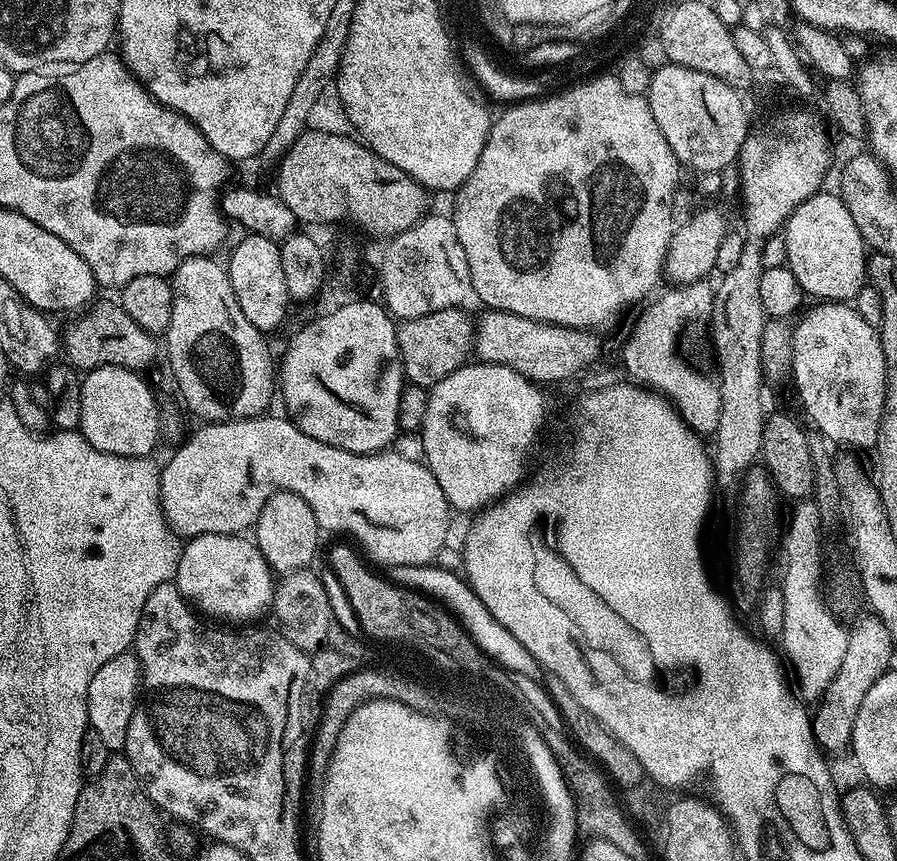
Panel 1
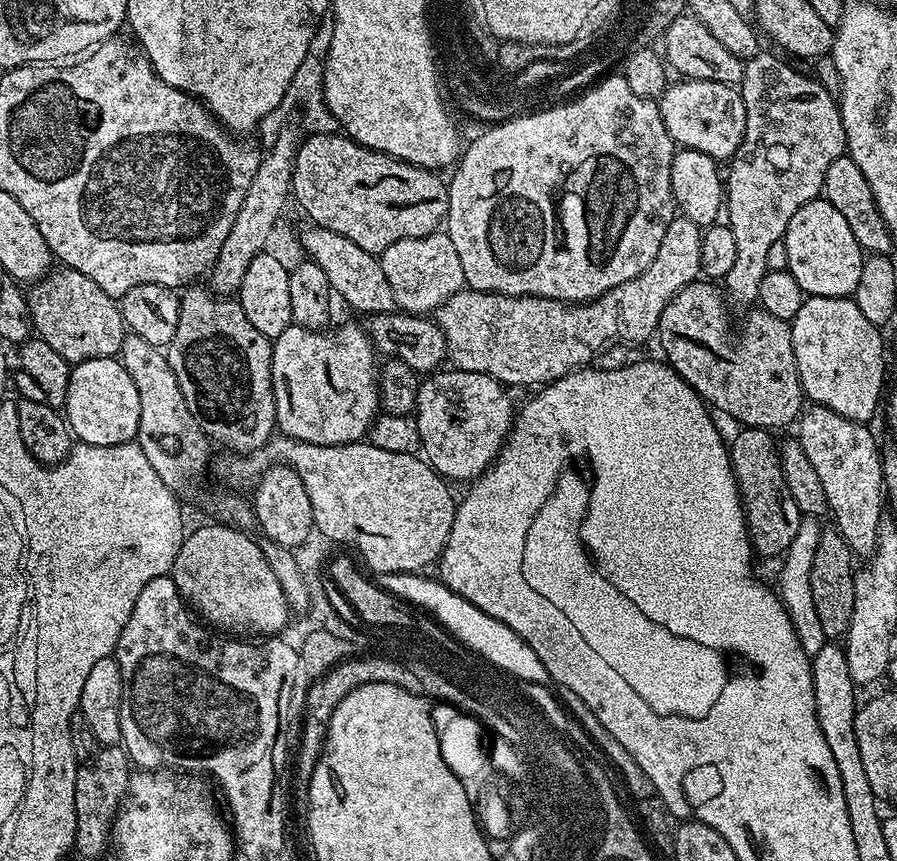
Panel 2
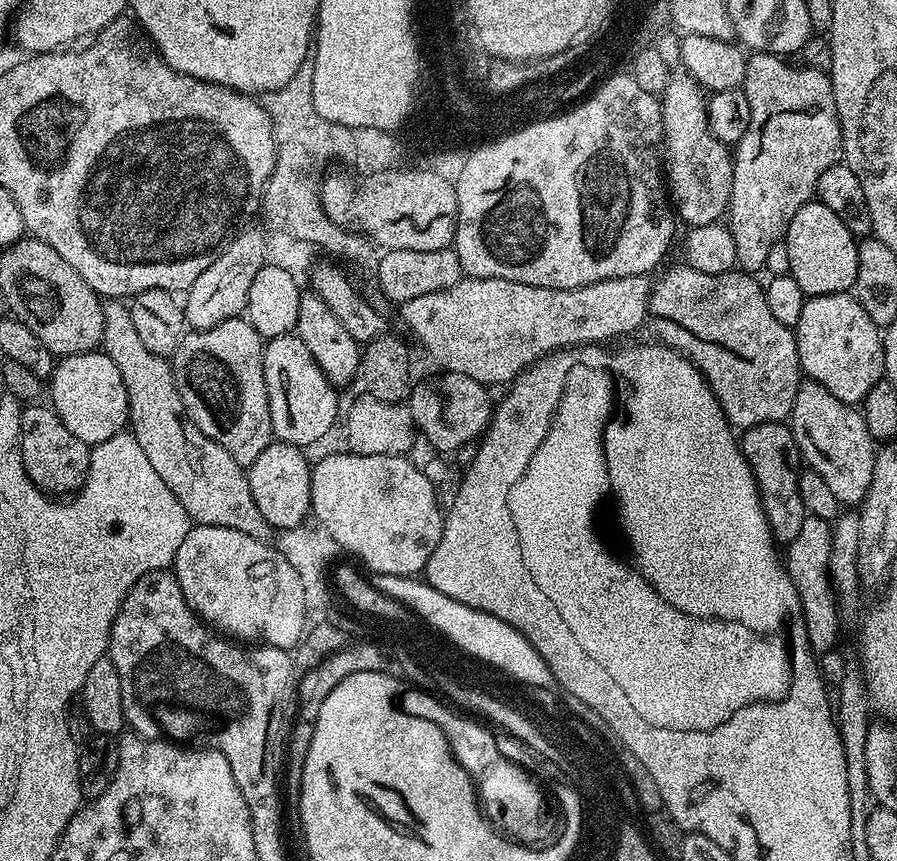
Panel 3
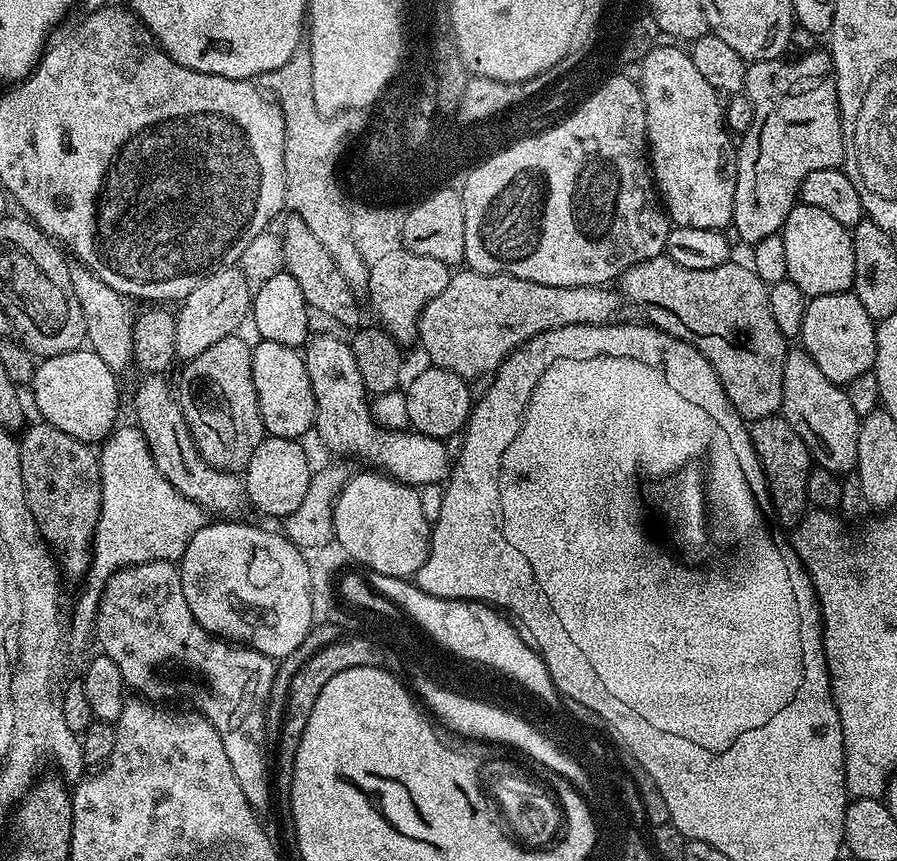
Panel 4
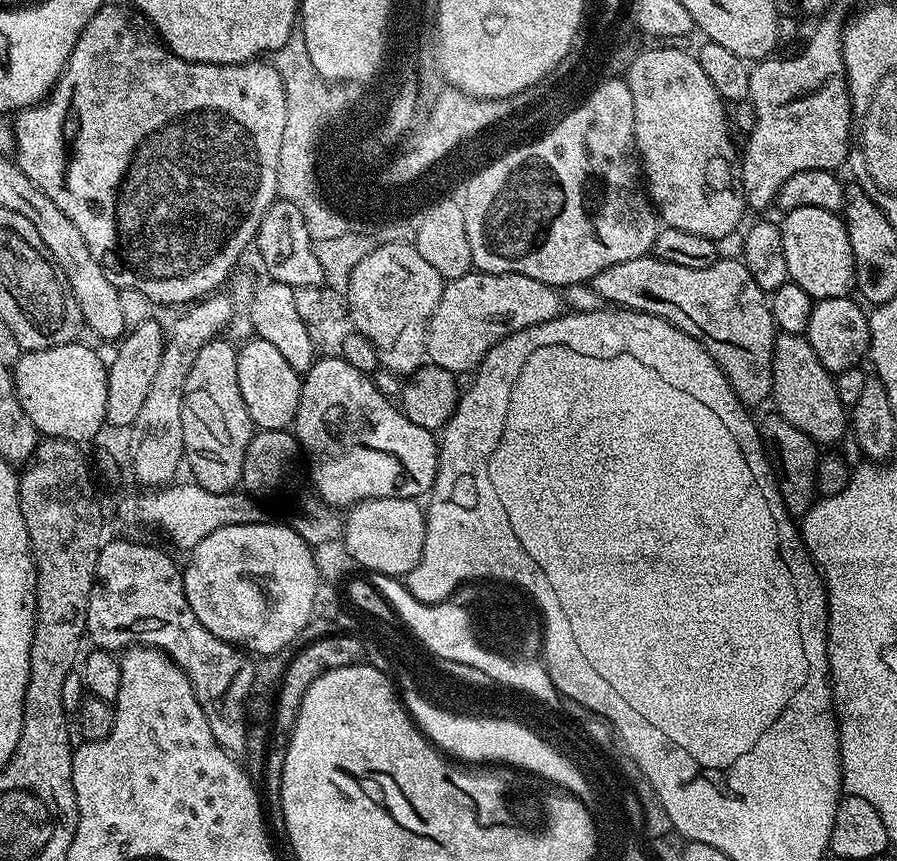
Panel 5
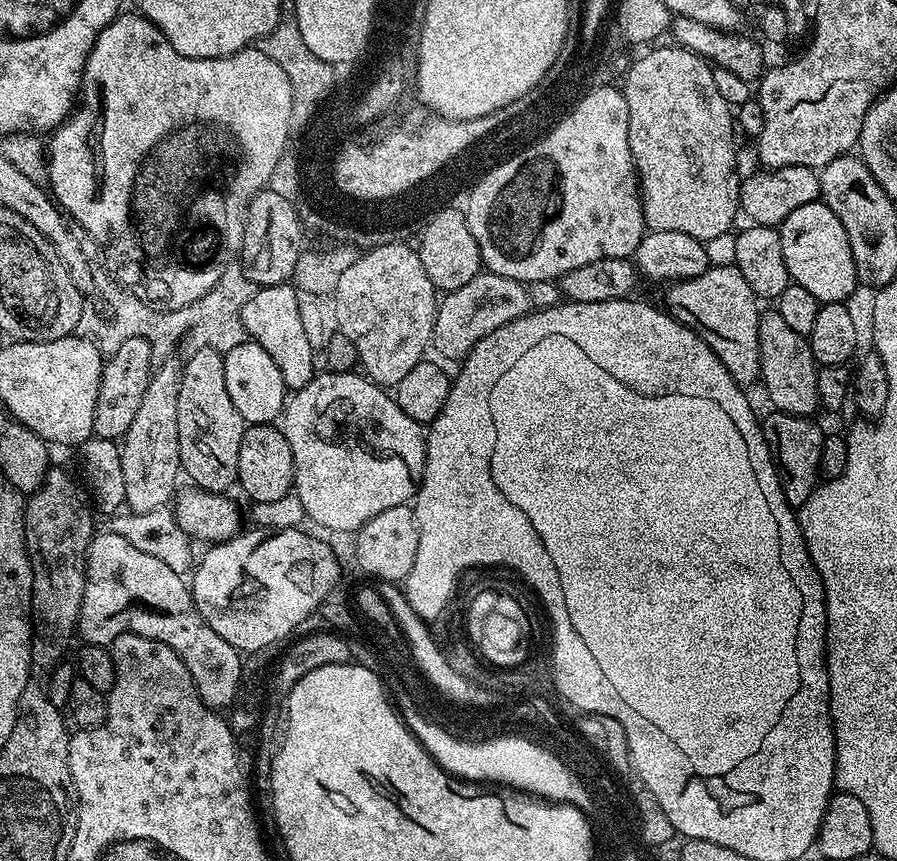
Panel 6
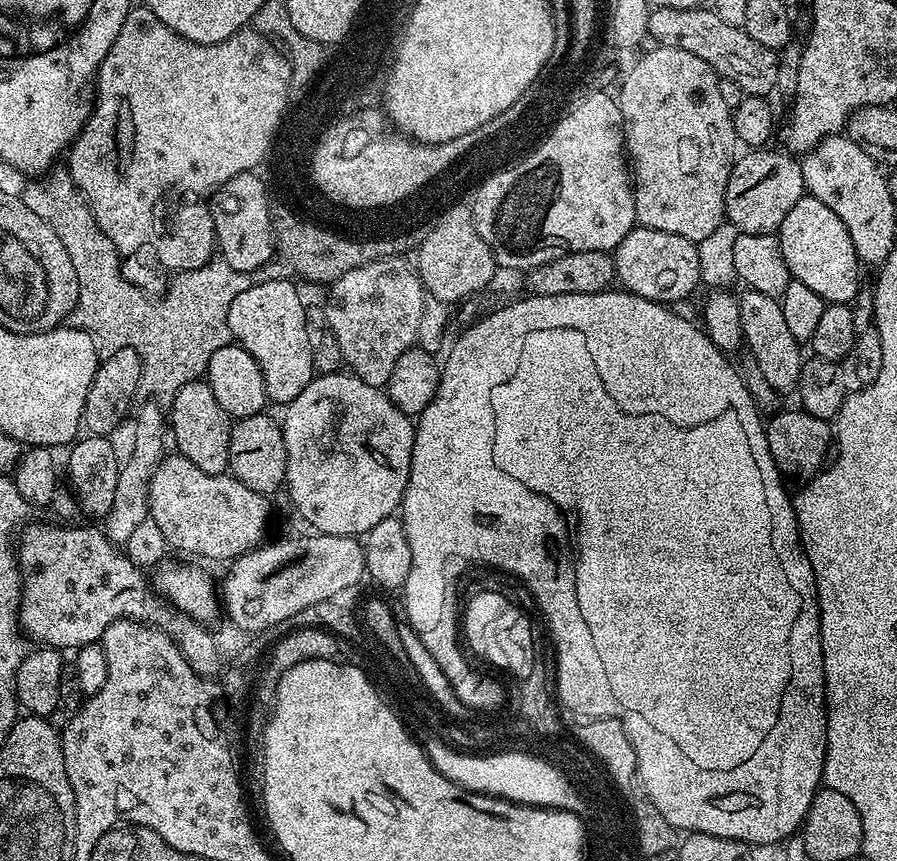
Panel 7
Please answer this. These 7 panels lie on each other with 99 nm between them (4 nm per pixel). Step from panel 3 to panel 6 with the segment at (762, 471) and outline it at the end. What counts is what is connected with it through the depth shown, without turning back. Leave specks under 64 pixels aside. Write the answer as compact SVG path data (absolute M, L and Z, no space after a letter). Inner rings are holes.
M769 411L769 415L761 419L761 428L768 449L771 450L772 461L779 474L779 482L784 496L792 507L804 505L807 498L818 486L820 478L821 452L824 430L809 417L788 415L785 412Z

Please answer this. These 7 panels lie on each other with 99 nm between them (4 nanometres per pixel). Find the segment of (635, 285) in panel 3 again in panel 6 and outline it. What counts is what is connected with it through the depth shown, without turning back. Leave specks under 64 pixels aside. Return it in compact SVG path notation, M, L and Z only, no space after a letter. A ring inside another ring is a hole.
M481 270L477 276L470 278L470 282L466 282L466 286L443 293L432 331L431 347L434 352L436 348L437 354L448 360L463 361L471 348L486 338L486 334L498 330L498 326L506 326L506 322L528 315L533 307L532 296L524 288L527 287L519 280Z

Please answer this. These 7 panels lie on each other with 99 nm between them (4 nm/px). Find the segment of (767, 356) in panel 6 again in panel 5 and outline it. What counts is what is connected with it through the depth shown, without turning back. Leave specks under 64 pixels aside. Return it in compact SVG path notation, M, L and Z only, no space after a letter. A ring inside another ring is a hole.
M780 332L773 342L773 370L772 370L772 392L770 395L771 403L776 403L775 411L789 424L802 430L810 439L815 440L820 446L825 444L836 444L850 428L850 416L846 411L846 405L842 398L838 398L838 390L833 373L818 362L818 354L810 346L807 335L786 334Z

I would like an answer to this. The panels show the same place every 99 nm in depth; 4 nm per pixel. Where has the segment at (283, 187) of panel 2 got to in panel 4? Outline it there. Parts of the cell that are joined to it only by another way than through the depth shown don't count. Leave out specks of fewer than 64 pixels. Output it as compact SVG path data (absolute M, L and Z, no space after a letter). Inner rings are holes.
M236 266L217 268L198 286L194 286L194 290L179 301L180 312L175 313L174 350L177 361L187 362L198 358L198 354L202 354L202 350L210 350L214 342L237 335L244 320L246 324L249 319L253 295L253 289L249 288L246 278Z

